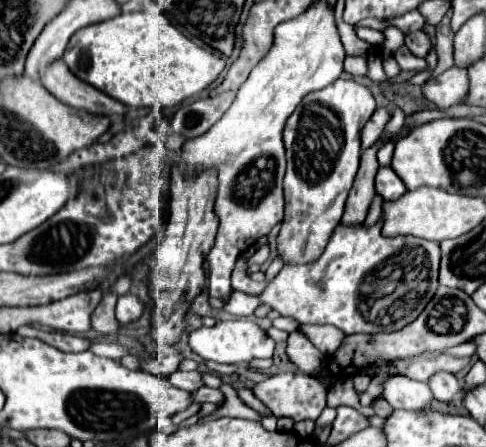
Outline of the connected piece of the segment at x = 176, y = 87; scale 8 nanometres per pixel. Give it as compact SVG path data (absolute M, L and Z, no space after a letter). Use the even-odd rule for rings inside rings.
M128 12L80 28L64 52L68 68L84 82L126 106L170 108L204 88L224 70L226 60L210 46L198 46L174 28L164 14ZM118 82L118 88L116 88Z

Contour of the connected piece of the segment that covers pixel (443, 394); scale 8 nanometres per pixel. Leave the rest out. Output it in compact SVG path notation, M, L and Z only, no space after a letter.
M436 374L436 378L428 380L428 386L430 386L434 398L440 402L446 402L446 404L454 402L458 398L458 394L462 392L462 386L454 374Z

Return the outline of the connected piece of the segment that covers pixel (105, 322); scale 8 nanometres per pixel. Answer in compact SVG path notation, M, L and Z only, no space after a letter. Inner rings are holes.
M106 294L104 300L100 302L100 306L94 310L92 314L92 328L98 334L114 334L120 324L114 318L114 306L116 306L116 296L114 294Z

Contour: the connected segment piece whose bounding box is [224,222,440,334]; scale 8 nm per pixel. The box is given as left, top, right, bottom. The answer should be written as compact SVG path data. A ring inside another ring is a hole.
M380 222L372 228L366 226L340 226L334 230L322 256L308 266L284 266L280 274L266 286L260 296L250 296L244 292L234 292L230 302L224 306L226 312L234 316L248 318L260 304L270 304L280 316L294 318L300 324L332 324L344 334L376 334L394 332L410 324L430 302L438 288L438 264L440 248L438 242L428 242L412 236L384 238L380 234Z

